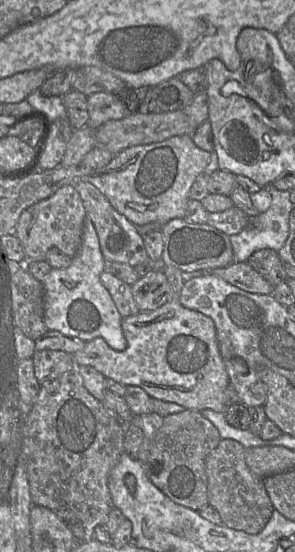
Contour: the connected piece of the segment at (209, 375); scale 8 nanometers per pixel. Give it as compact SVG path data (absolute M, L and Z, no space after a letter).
M165 265L162 272L171 286L171 297L154 311L122 318L126 349L115 351L103 338L97 337L73 354L75 364L93 367L105 378L124 386L140 387L152 398L175 403L185 409L199 412L210 409L224 413L227 406L224 392L230 383L214 322L202 313L181 305L179 297L185 282L184 273Z

